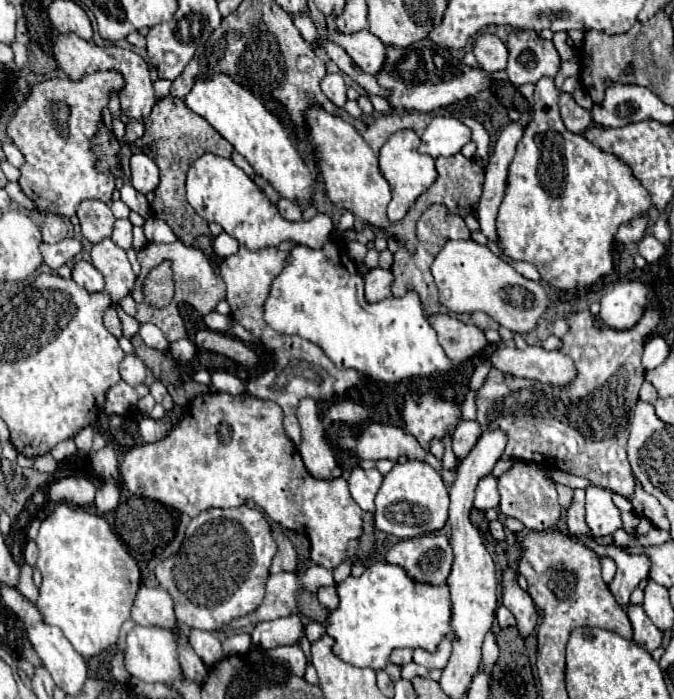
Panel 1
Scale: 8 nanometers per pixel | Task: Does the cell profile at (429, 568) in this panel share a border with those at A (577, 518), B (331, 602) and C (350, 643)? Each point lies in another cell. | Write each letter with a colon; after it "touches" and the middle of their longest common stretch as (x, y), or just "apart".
A: apart
B: apart
C: touches (411, 576)

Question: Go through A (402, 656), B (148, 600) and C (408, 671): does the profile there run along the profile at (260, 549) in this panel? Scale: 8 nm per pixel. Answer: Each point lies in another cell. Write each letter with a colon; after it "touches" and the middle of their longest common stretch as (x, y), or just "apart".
A: apart
B: touches (171, 599)
C: apart

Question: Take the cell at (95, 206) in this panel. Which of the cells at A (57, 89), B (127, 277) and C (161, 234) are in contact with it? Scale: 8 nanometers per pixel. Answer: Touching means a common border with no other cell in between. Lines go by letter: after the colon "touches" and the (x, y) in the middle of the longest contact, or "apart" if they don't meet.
A: touches (89, 200)
B: touches (101, 240)
C: apart

